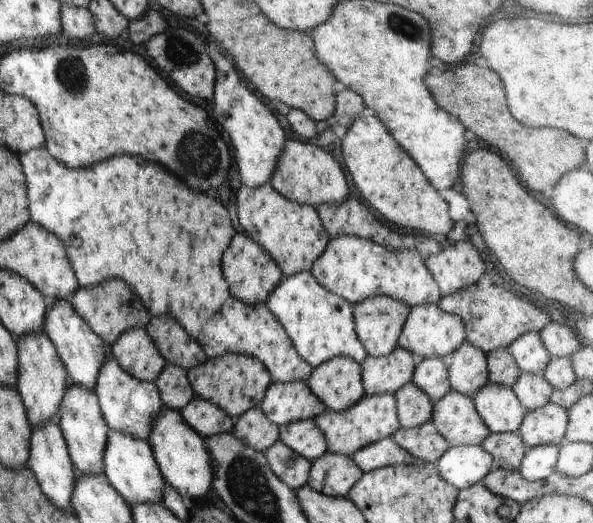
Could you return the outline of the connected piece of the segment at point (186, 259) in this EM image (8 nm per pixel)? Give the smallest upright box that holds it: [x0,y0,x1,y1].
[23,146,234,339]

